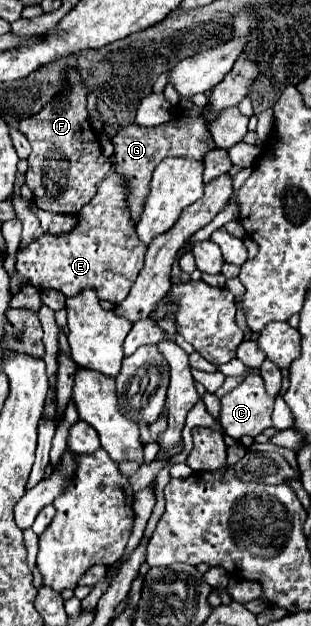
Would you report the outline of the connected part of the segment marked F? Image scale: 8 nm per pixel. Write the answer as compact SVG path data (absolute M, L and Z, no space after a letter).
M69 71L67 93L59 101L43 107L35 117L27 117L19 123L19 131L25 133L33 151L29 155L29 169L25 183L33 191L35 205L43 211L59 215L75 215L97 193L97 183L111 171L111 161L99 157L97 133L89 123L87 91L79 81L79 73Z

